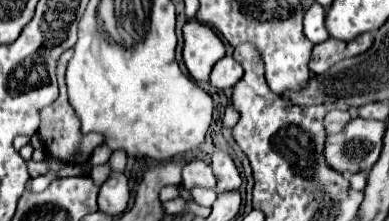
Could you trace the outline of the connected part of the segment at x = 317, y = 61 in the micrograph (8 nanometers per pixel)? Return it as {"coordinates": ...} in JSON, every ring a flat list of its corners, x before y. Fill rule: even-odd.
{"coordinates":[[361,33,359,37,355,37,353,41,339,41,329,37,327,41,319,43,313,47,313,57,309,63,309,69,313,73,325,73,329,67,333,67,335,63,339,63,345,57,355,57,363,51,367,51,367,47,373,45,373,33]]}

